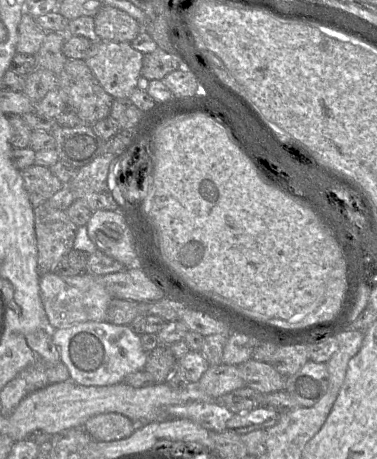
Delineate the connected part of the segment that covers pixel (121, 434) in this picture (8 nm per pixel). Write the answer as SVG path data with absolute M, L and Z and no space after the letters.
M117 413L99 414L84 424L84 430L95 440L110 442L130 437L137 424Z

